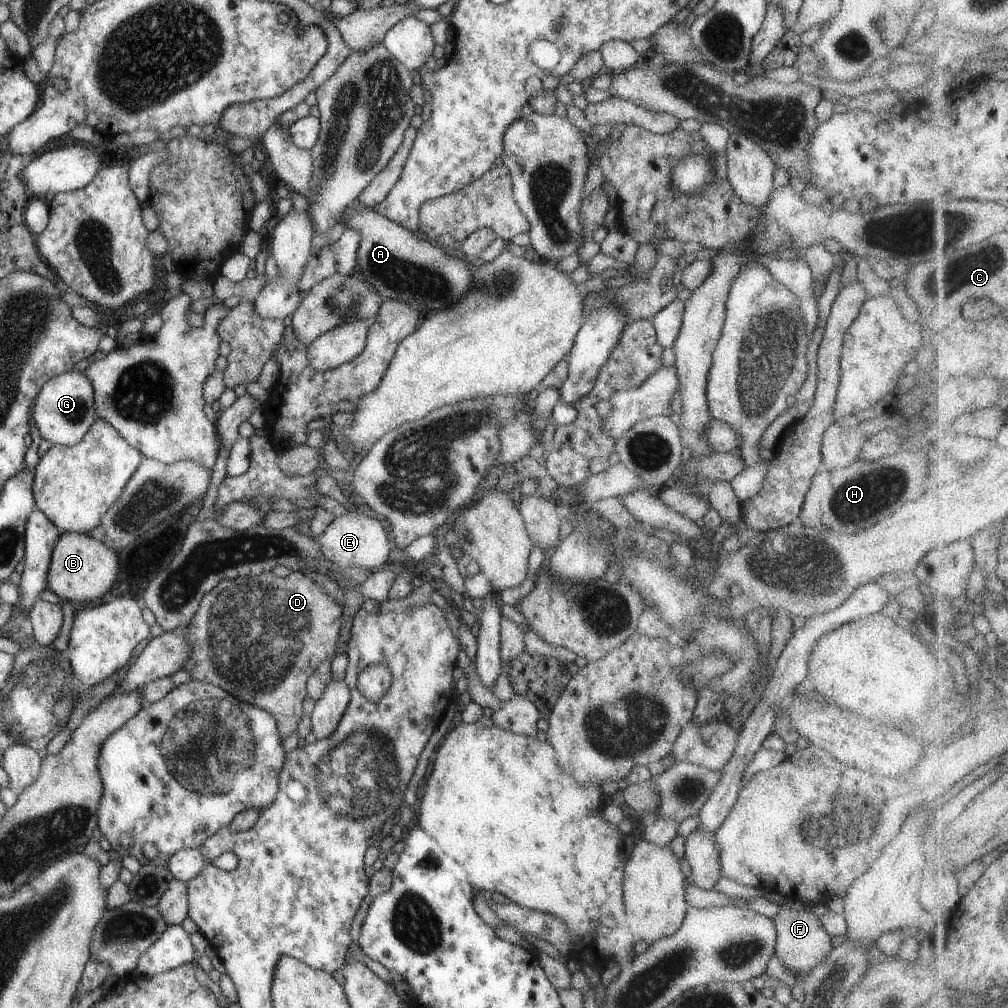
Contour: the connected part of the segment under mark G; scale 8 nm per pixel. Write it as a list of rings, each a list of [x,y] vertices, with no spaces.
[[[70,370],[50,378],[34,404],[34,420],[40,436],[53,445],[74,446],[82,441],[98,419],[94,410],[94,388],[82,372]]]

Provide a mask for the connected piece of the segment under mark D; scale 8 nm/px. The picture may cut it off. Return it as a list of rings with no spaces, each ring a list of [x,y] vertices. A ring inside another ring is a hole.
[[[267,571],[254,578],[225,579],[202,598],[189,623],[186,638],[192,644],[192,654],[184,669],[190,672],[192,680],[208,682],[243,702],[268,710],[276,718],[280,736],[285,739],[297,730],[304,714],[308,678],[322,660],[336,656],[344,619],[341,605],[334,602],[324,586],[310,580],[302,572],[292,571],[286,578]]]

